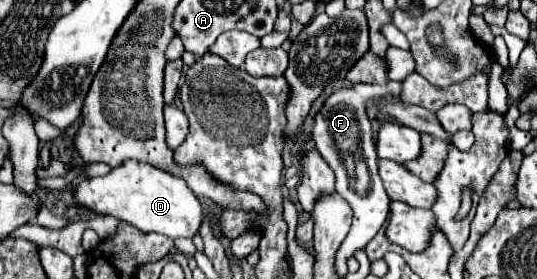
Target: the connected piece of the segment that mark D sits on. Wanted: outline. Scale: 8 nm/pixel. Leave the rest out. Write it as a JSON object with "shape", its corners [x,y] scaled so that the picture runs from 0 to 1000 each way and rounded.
{"shape":[[[255,570],[229,577],[192,634],[155,642],[136,692],[136,713],[143,735],[181,771],[207,771],[255,814],[266,835],[300,835],[318,857],[359,849],[371,828],[378,785],[367,706],[337,634],[315,627],[311,613]]]}

